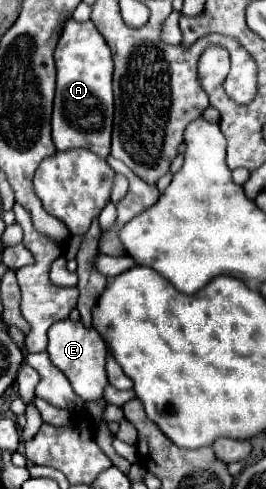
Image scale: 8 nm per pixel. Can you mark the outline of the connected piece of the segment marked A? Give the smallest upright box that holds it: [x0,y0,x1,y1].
[53,19,113,157]

